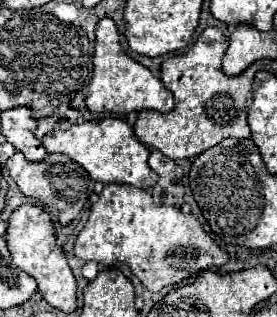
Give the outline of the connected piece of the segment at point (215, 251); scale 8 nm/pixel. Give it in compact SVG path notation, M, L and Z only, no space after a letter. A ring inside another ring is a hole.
M105 184L99 200L91 208L85 228L75 240L75 256L83 262L93 260L107 268L125 262L151 292L159 292L201 270L223 266L229 260L229 254L205 234L193 214L183 214L173 206L155 206L147 190L129 184Z

